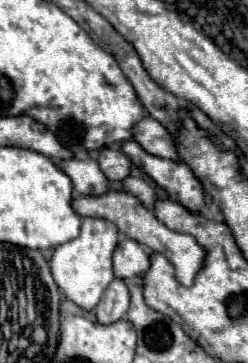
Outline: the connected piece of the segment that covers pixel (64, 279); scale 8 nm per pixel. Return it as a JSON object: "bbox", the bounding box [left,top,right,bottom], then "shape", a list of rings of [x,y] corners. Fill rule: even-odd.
{"bbox":[49,218,121,310],"shape":[[[83,218],[81,234],[55,248],[49,264],[51,264],[53,278],[65,298],[73,300],[83,310],[93,310],[99,304],[105,288],[115,278],[111,258],[119,240],[121,236],[113,222],[107,222],[103,218]]]}

